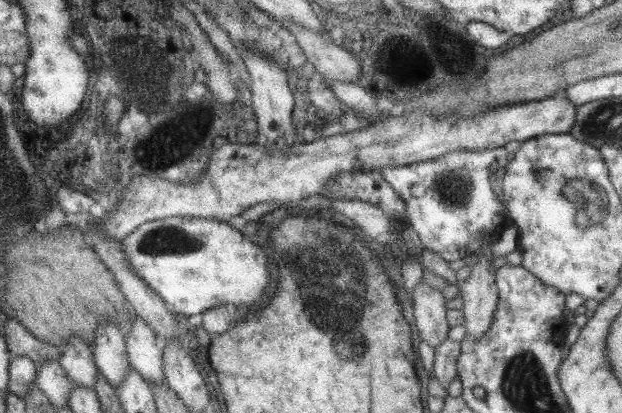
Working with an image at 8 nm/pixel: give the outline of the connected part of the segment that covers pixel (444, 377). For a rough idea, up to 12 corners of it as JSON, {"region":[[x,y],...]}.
{"region":[[445,337],[433,353],[433,375],[438,385],[456,376],[461,350]]}

